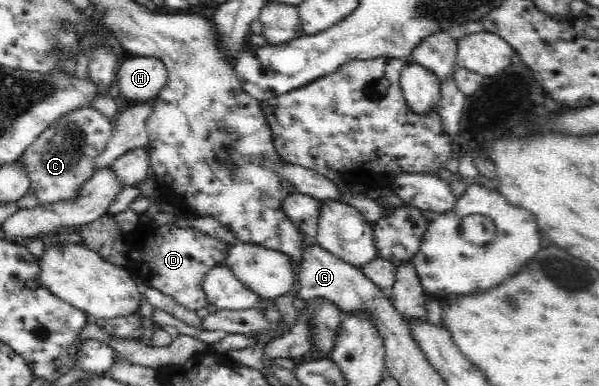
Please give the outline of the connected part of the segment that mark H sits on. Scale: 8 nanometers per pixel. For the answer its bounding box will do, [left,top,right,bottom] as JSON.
[117,57,168,99]

